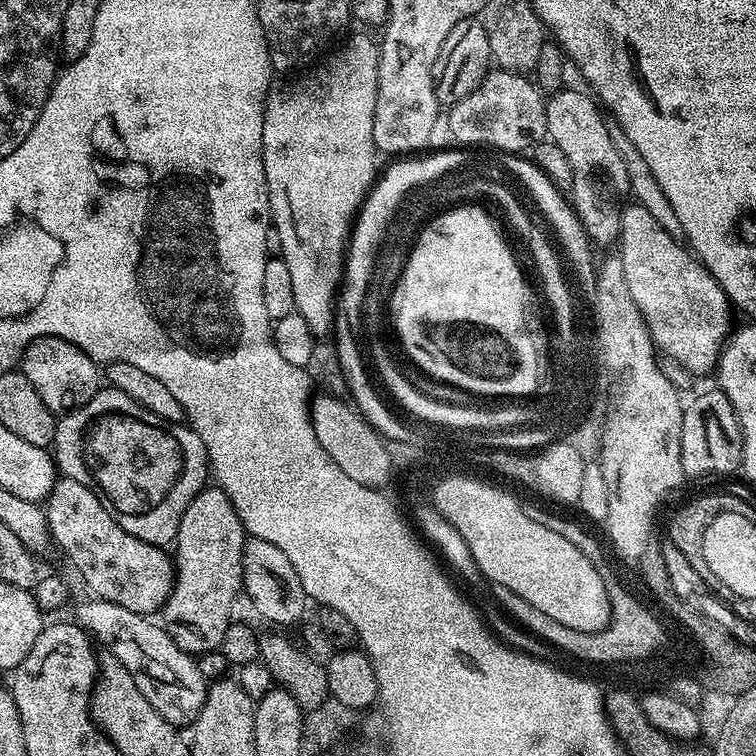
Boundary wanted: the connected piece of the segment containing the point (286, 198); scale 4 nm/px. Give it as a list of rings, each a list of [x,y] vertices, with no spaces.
[[[356,32],[325,64],[320,64],[309,76],[296,80],[293,84],[284,84],[281,88],[273,87],[268,93],[268,100],[264,104],[264,121],[262,122],[262,162],[268,183],[268,206],[272,209],[272,224],[280,239],[280,256],[290,269],[290,279],[294,285],[296,295],[296,311],[302,318],[306,318],[313,329],[327,329],[334,316],[334,301],[338,296],[338,289],[344,275],[344,261],[346,249],[352,234],[354,221],[368,195],[372,185],[378,179],[376,168],[376,143],[374,142],[374,106],[378,98],[378,62],[380,61],[380,46],[371,40],[364,32]]]

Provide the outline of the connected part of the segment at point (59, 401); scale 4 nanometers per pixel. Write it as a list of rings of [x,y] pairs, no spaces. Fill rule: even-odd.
[[[43,336],[29,342],[18,368],[26,378],[30,378],[30,386],[38,390],[38,398],[42,398],[42,402],[46,402],[46,406],[57,414],[81,408],[102,388],[102,372],[96,361],[91,360],[76,344],[57,336]]]

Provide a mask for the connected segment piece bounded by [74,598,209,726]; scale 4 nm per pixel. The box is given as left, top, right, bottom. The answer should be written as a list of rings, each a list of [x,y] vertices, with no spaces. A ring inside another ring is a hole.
[[[87,598],[76,608],[75,623],[97,641],[105,644],[107,655],[118,658],[126,670],[130,670],[130,678],[134,678],[134,686],[146,694],[146,702],[166,718],[166,722],[183,726],[191,725],[196,715],[206,702],[209,681],[204,679],[202,670],[198,670],[195,659],[190,653],[182,651],[178,642],[170,638],[163,623],[153,621],[142,614],[134,614],[134,610],[126,610],[126,606],[118,606],[118,602],[106,602],[99,598]]]

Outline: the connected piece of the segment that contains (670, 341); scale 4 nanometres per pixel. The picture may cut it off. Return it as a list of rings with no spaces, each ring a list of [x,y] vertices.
[[[635,202],[625,203],[620,214],[618,254],[622,258],[622,270],[626,274],[626,286],[630,286],[630,298],[634,298],[648,332],[652,335],[653,344],[663,355],[665,352],[674,363],[681,364],[688,372],[711,373],[720,359],[720,349],[724,347],[734,328],[734,305],[720,283],[677,237],[666,234],[666,230],[662,230],[662,226],[654,222],[654,214],[650,214],[646,206]]]

